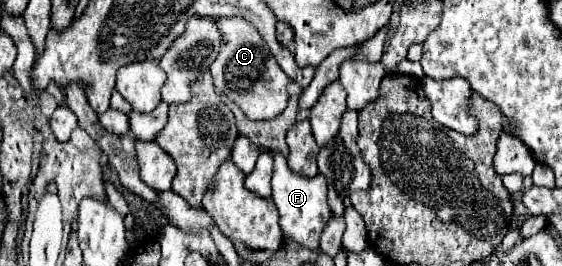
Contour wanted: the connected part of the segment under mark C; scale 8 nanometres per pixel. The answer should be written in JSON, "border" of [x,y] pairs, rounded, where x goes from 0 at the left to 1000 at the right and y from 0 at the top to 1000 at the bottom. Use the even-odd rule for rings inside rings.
{"border":[[[390,68],[393,128],[400,135],[400,173],[393,180],[383,241],[375,248],[383,331],[393,338],[411,383],[418,383],[443,451],[468,459],[496,436],[514,376],[511,278],[496,256],[489,211],[472,180],[461,120],[440,75],[418,68]]]}

